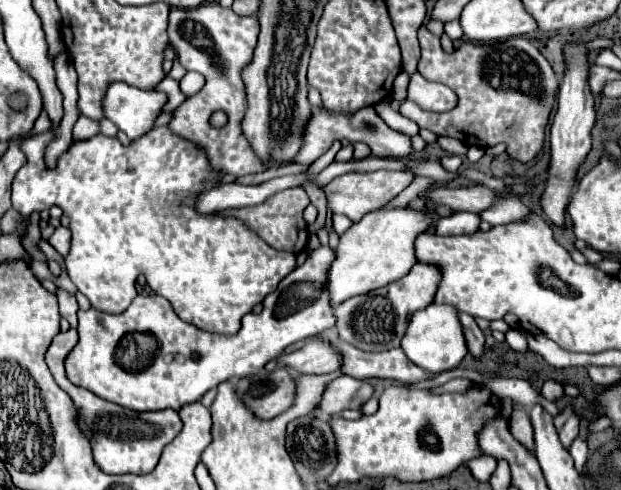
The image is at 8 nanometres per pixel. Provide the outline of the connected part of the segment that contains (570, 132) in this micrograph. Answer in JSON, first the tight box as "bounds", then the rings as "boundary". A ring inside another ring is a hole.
{"bounds":[539,45,595,229],"boundary":[[[569,45],[565,47],[567,55],[567,69],[563,83],[559,85],[559,97],[557,97],[557,113],[553,117],[551,125],[551,161],[547,167],[547,179],[545,189],[539,199],[539,205],[547,217],[547,221],[563,229],[565,227],[565,209],[571,203],[575,179],[581,163],[585,161],[587,153],[591,151],[591,129],[595,125],[595,99],[587,87],[587,49],[585,45]]]}

